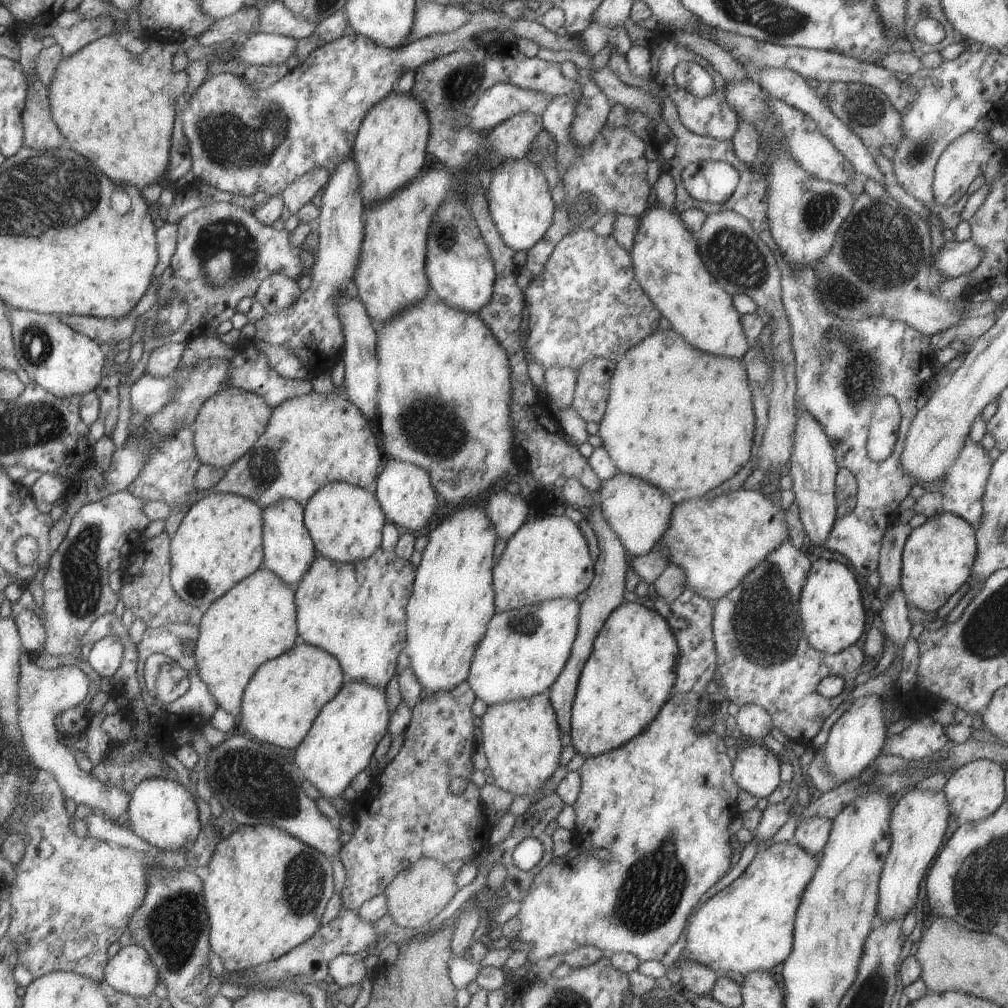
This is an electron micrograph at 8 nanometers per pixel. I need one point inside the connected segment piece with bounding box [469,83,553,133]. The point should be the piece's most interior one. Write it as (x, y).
(496, 104)

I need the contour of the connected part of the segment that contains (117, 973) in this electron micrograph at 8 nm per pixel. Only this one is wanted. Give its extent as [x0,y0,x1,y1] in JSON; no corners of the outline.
[103,945,159,997]

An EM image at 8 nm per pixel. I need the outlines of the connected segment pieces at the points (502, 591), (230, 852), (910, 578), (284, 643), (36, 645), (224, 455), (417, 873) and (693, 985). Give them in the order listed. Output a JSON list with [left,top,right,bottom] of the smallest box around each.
[[493,515,595,609],[203,825,334,973],[901,513,977,612],[194,568,299,720],[11,600,47,656],[192,386,273,468],[385,858,458,929],[677,959,718,995]]

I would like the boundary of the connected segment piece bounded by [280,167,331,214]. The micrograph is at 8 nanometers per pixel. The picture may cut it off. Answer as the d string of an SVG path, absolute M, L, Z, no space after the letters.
M318 167L299 176L285 191L282 191L280 195L292 214L298 212L306 203L310 203L318 190L326 187L330 176L327 168Z

